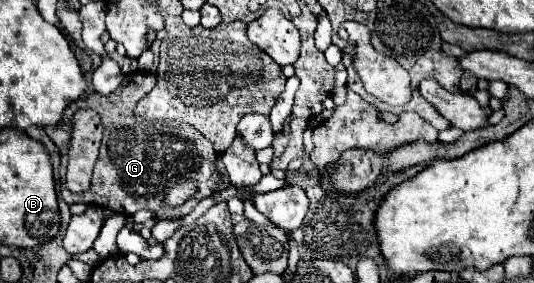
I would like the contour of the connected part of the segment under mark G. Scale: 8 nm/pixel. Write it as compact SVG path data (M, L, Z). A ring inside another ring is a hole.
M134 72L128 74L124 78L124 84L112 94L102 96L98 92L92 92L68 106L66 112L70 112L70 116L80 108L92 108L94 112L98 112L104 124L104 138L90 190L82 194L72 194L66 186L62 186L62 198L66 204L88 202L100 208L108 208L112 212L124 212L126 216L132 216L142 208L148 208L158 214L158 220L168 220L190 214L190 210L202 198L210 196L216 190L220 174L214 160L214 148L198 130L182 122L150 122L134 116L136 96L146 96L154 86L154 74ZM184 182L194 182L196 194L188 198L182 206L164 206L166 192Z

